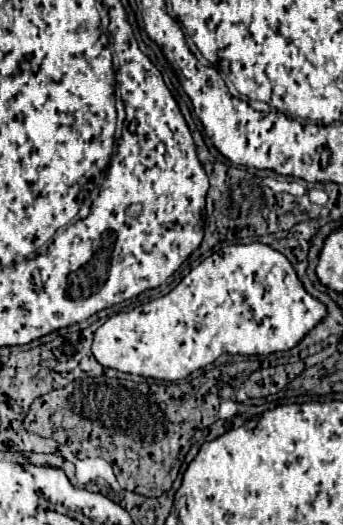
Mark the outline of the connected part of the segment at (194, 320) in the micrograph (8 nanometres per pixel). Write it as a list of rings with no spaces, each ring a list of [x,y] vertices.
[[[234,244],[198,264],[170,294],[142,304],[132,312],[120,312],[108,318],[94,334],[92,354],[106,368],[174,382],[212,364],[222,354],[254,356],[292,350],[320,324],[320,318],[326,318],[326,314],[326,306],[306,292],[296,270],[282,252],[268,244]]]

